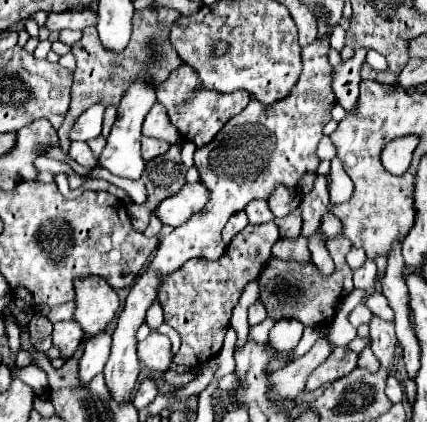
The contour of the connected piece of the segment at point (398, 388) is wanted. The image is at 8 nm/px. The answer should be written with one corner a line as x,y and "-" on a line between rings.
394,374
388,378
386,394
388,394
388,398
392,400
392,404
396,404
396,402
402,402
402,400
404,400
404,388
402,388
400,380
398,380

